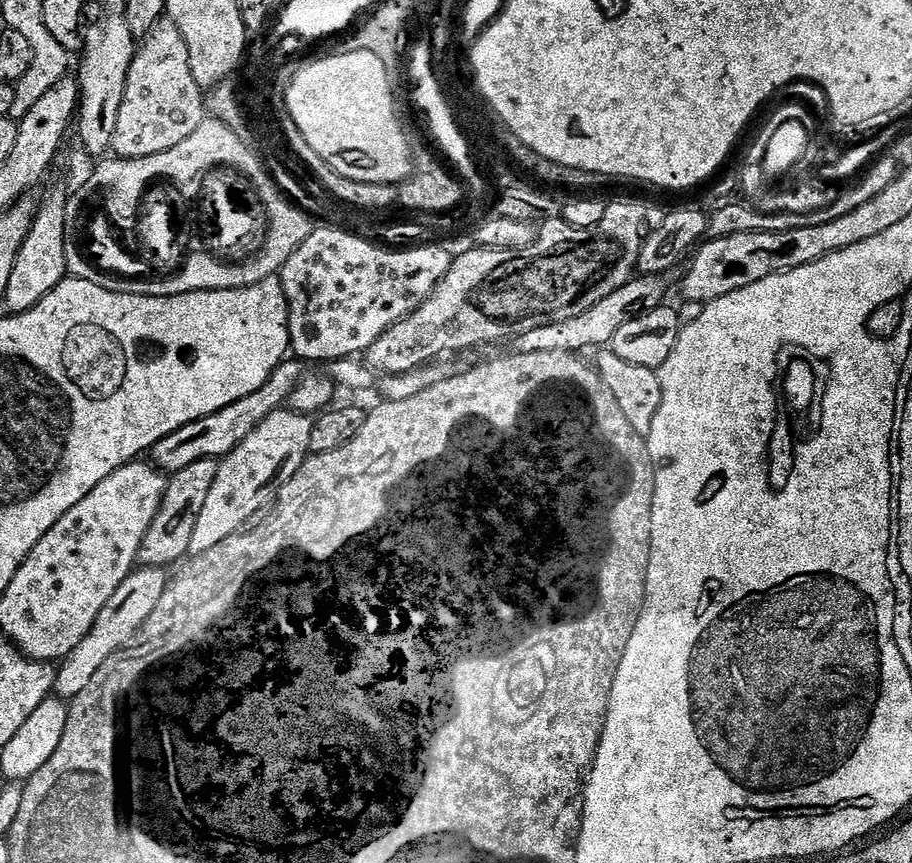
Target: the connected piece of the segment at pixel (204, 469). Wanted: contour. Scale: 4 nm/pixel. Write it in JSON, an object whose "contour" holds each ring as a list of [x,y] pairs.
{"contour":[[[199,459],[185,469],[171,473],[164,497],[156,517],[142,538],[142,546],[138,557],[141,565],[149,568],[164,568],[175,560],[183,561],[189,555],[190,538],[194,534],[194,525],[198,523],[198,515],[202,512],[203,503],[213,485],[217,474],[218,462],[212,459]]]}

